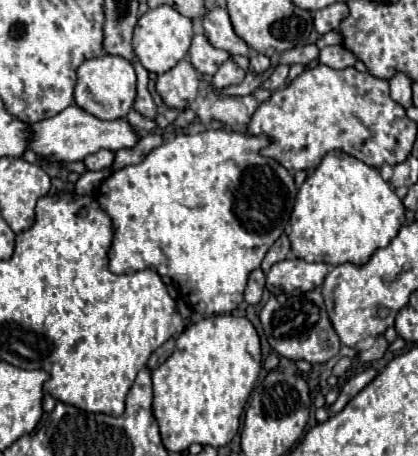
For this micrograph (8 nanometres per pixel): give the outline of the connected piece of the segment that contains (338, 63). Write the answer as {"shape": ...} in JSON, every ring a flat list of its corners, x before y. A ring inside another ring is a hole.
{"shape":[[333,45,333,47,323,47,319,53,319,63,329,65,333,69,345,69,357,63,357,55,347,51,343,45]]}

